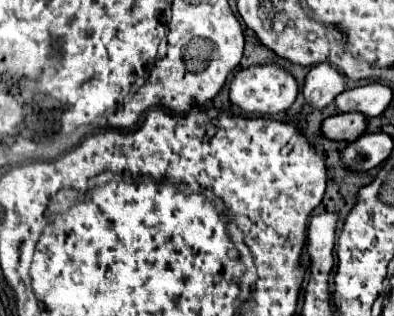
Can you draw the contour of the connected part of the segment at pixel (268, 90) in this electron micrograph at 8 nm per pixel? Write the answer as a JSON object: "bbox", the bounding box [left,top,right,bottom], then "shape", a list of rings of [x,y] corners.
{"bbox":[230,63,298,115],"shape":[[[276,63],[270,65],[252,65],[238,71],[230,83],[230,101],[246,113],[256,115],[274,115],[286,111],[298,95],[298,83],[292,73],[282,69]]]}

